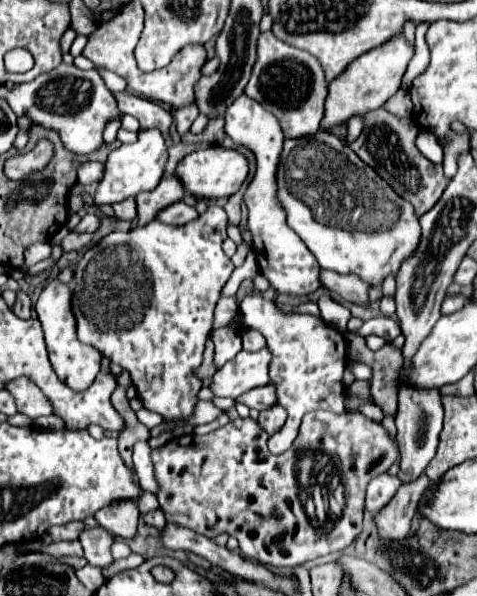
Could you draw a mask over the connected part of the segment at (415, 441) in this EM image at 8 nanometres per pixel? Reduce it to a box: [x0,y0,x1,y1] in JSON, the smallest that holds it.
[396,387,442,483]

